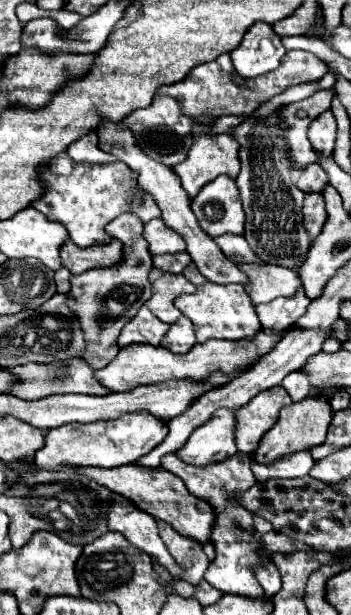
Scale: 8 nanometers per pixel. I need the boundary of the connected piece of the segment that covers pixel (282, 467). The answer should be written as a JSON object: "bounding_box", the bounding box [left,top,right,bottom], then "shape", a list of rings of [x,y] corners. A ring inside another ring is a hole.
{"bounding_box":[252,451,314,481],"shape":[[[296,451],[296,455],[284,455],[284,459],[276,459],[276,463],[256,463],[252,459],[252,473],[256,481],[264,479],[288,479],[288,477],[304,477],[312,469],[314,459],[308,451]]]}

